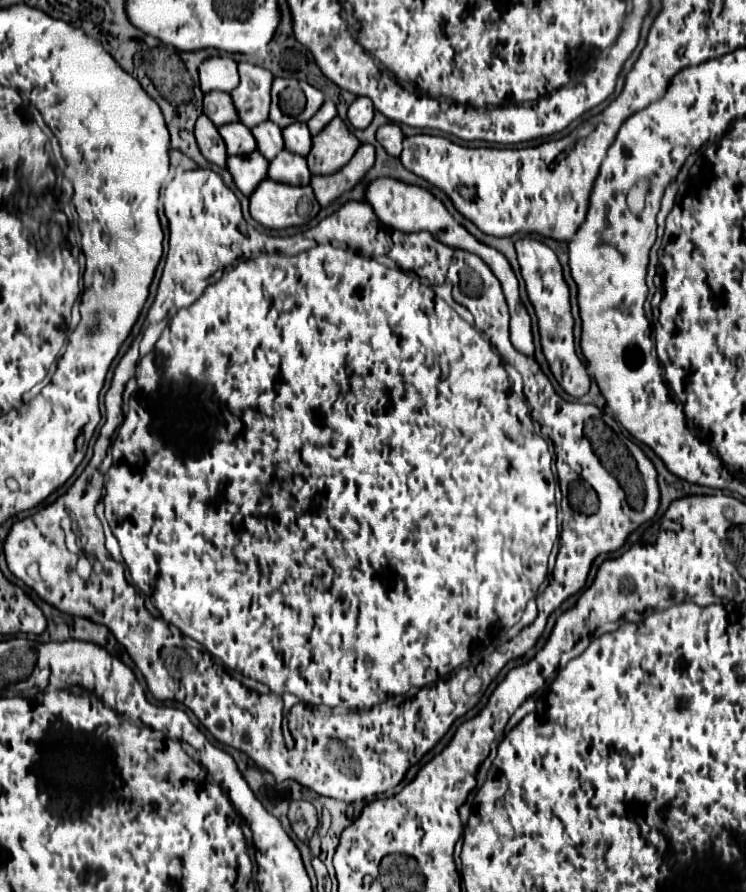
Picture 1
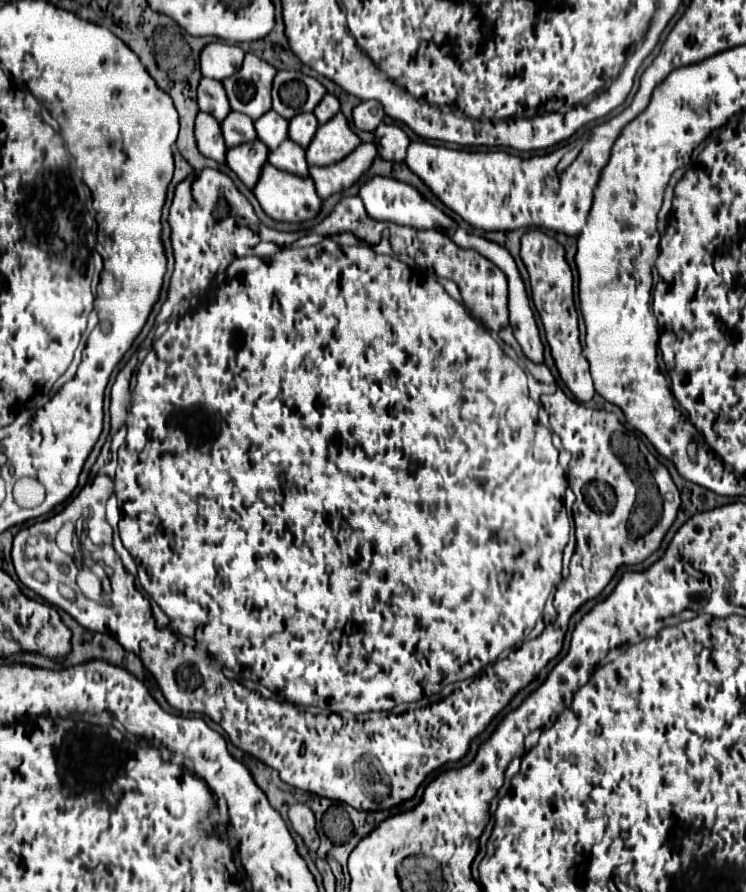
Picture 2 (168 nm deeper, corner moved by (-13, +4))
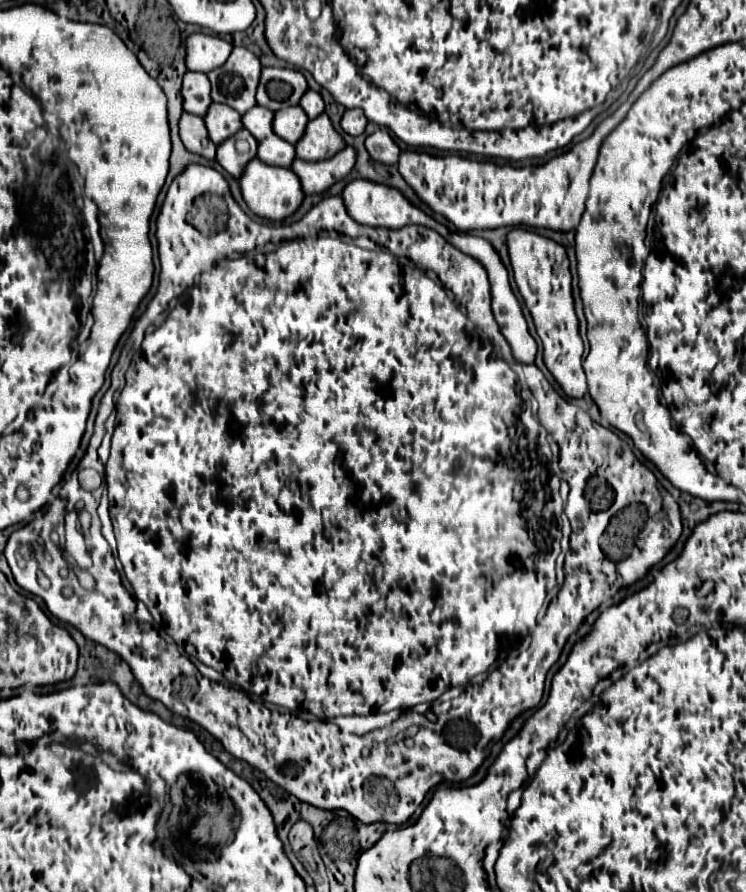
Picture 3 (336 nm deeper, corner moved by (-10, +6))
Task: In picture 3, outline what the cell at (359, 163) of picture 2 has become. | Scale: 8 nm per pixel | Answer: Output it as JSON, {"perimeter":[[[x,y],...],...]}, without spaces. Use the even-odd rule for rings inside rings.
{"perimeter":[[[346,147],[340,153],[336,153],[336,157],[316,163],[296,159],[292,171],[298,175],[304,193],[316,195],[316,193],[326,193],[334,183],[342,181],[352,171],[354,163],[356,163],[356,149]]]}

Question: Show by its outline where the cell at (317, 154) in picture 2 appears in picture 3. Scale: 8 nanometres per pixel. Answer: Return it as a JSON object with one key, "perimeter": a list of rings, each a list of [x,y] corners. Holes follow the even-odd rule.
{"perimeter":[[[322,113],[318,119],[312,119],[296,143],[296,157],[304,161],[322,161],[334,157],[338,151],[346,147],[342,135],[334,129],[330,117]]]}

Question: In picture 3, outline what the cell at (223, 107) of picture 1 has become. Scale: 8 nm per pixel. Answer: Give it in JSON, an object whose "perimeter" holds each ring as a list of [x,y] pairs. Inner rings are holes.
{"perimeter":[[[188,71],[182,85],[182,97],[184,97],[184,111],[204,117],[208,107],[212,105],[210,97],[210,81],[204,73],[192,73]]]}

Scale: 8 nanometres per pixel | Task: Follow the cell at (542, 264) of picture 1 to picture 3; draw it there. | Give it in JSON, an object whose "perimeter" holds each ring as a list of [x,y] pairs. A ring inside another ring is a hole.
{"perimeter":[[[512,229],[508,233],[508,253],[514,269],[514,279],[526,301],[528,311],[532,313],[536,333],[542,339],[544,363],[560,383],[564,393],[572,399],[580,399],[588,391],[586,373],[582,369],[584,345],[578,333],[578,319],[574,313],[572,301],[572,275],[568,267],[568,257],[562,245],[526,229]]]}

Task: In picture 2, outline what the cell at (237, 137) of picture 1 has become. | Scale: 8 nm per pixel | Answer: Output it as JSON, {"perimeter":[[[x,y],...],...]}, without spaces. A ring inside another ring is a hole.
{"perimeter":[[[231,111],[231,115],[227,115],[221,121],[221,133],[227,147],[237,147],[241,143],[249,143],[257,139],[253,121],[247,115],[241,115],[237,111]]]}

